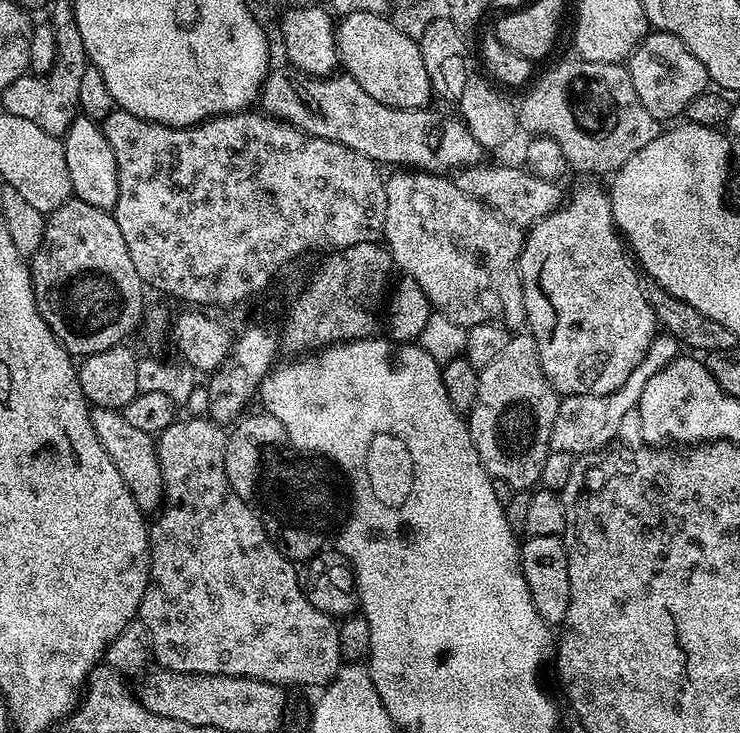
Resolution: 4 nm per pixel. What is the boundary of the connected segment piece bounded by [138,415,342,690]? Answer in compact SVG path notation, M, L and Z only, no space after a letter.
M203 415L196 416L193 420L173 419L170 426L166 426L158 433L156 440L156 453L160 459L162 470L162 482L164 483L164 499L158 515L151 521L148 529L148 546L150 549L150 563L148 565L148 585L142 594L142 602L138 618L144 624L144 631L150 656L156 660L161 669L166 672L185 672L186 674L206 674L207 676L245 676L251 680L265 680L267 684L309 684L315 690L323 689L332 683L336 672L341 668L340 647L338 646L338 624L335 619L322 610L318 610L308 601L308 595L302 587L301 577L296 576L297 565L287 560L276 549L276 543L272 541L268 531L265 530L255 507L249 501L244 500L230 486L224 469L224 455L226 454L226 442L228 432L211 418Z

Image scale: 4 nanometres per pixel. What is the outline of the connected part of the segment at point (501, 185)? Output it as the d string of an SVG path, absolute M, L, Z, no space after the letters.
M492 164L489 168L484 167L459 169L454 176L458 190L470 194L476 200L483 200L496 215L501 216L503 220L509 220L521 230L531 229L542 217L555 212L561 203L561 185L557 181L534 178L534 174L520 166L507 168L504 164Z

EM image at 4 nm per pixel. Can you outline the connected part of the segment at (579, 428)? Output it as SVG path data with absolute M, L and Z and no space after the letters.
M658 334L652 339L650 350L644 355L642 362L634 366L634 374L630 374L630 378L626 378L626 382L618 390L601 396L578 394L563 397L558 406L558 418L554 418L554 428L550 430L549 449L553 452L569 452L573 458L607 449L608 443L619 434L628 412L637 411L646 382L650 382L650 378L654 378L658 370L666 367L671 360L675 360L681 352L682 346L674 337Z

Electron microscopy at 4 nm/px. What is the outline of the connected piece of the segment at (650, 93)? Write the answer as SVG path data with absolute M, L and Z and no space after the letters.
M649 31L628 57L626 67L642 106L646 106L658 122L675 121L690 98L698 98L698 94L705 92L710 84L706 66L702 66L702 62L698 62L698 58L694 58L694 54L674 38L674 34L665 32Z

